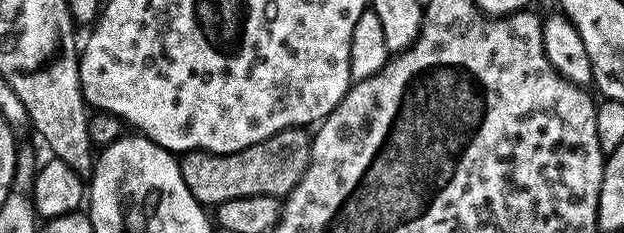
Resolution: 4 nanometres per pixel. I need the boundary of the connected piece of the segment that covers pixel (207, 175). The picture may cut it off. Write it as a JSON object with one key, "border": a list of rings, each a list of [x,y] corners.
{"border":[[[298,127],[279,131],[266,141],[234,153],[208,153],[206,149],[192,149],[179,157],[183,183],[187,183],[187,191],[195,195],[202,207],[216,207],[227,203],[227,199],[243,199],[251,195],[271,195],[281,199],[296,187],[305,174],[309,165],[310,144],[310,134]]]}

